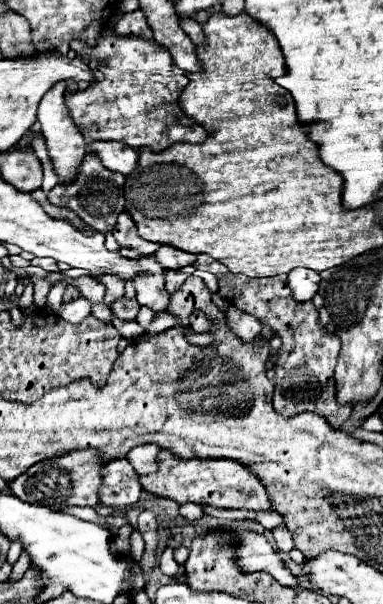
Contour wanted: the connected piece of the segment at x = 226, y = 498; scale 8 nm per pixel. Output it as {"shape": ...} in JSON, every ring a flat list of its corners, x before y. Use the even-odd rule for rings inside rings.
{"shape":[[159,451,157,473,143,475,141,487,153,495,169,497,177,503,207,503,223,509,253,509,269,511,271,503,259,477,235,459,179,459,171,451]]}

